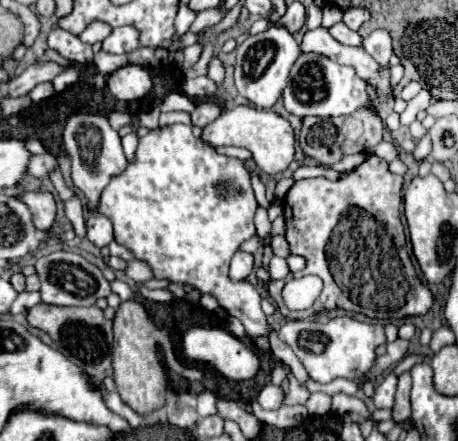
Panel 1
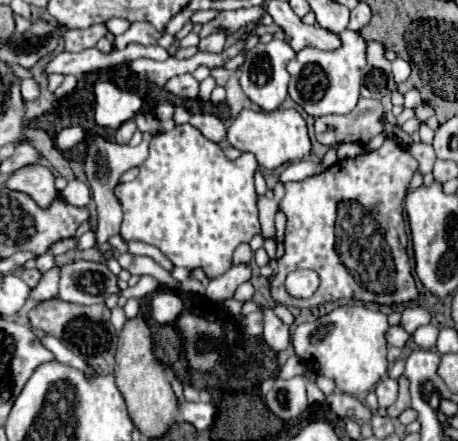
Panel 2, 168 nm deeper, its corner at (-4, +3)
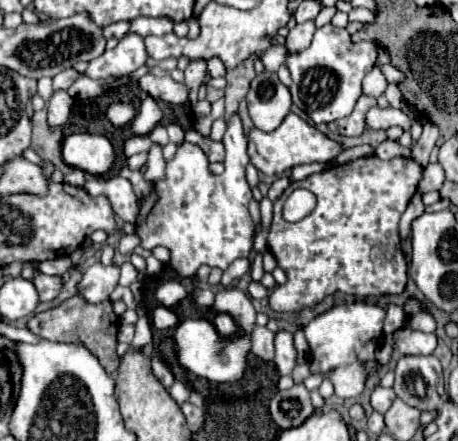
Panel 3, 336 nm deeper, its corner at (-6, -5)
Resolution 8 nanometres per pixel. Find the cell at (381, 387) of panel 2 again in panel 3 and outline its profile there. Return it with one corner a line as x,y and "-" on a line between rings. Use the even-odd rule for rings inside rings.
376,386
374,392
372,392
372,408
380,414
386,414
388,408
392,406
396,394
392,388
382,388
382,386

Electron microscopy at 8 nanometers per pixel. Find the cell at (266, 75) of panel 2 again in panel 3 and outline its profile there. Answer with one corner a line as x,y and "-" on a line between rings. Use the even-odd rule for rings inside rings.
274,72
256,74
248,92
248,114
258,130
276,130
290,112
290,106
290,90
280,84

